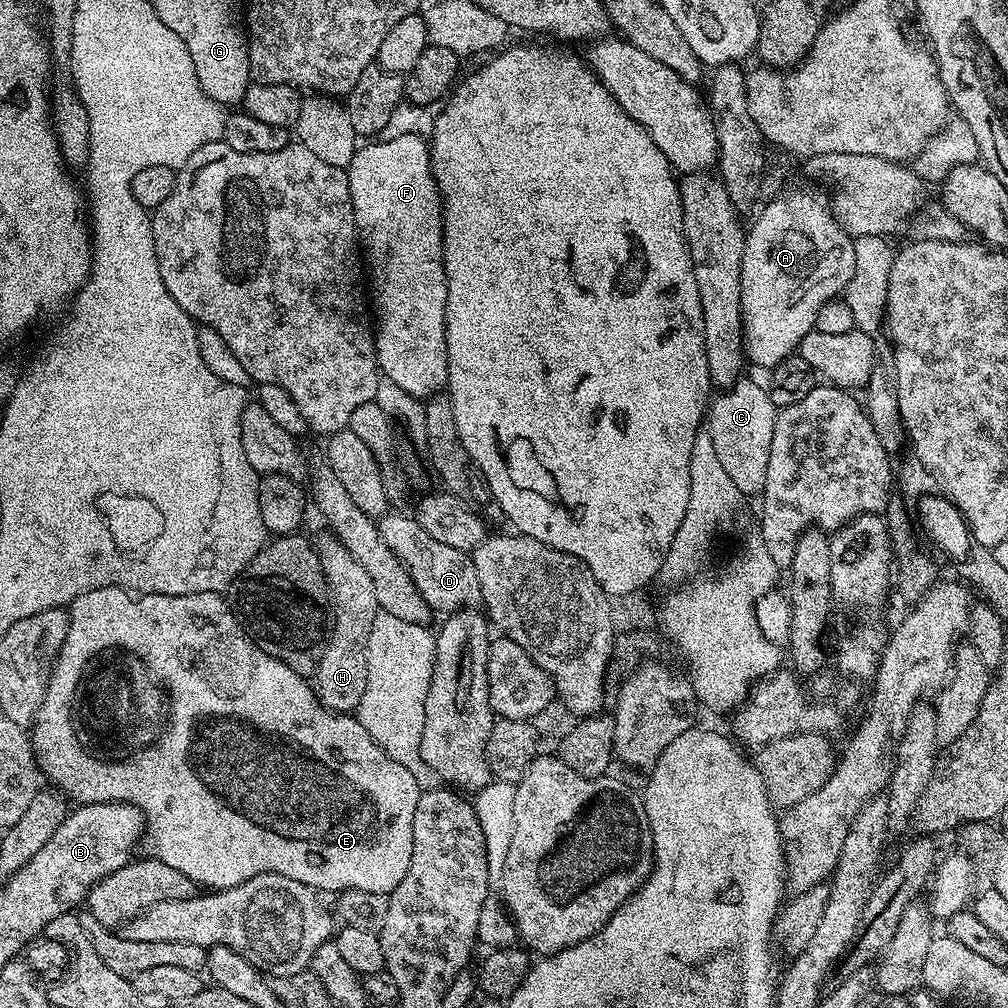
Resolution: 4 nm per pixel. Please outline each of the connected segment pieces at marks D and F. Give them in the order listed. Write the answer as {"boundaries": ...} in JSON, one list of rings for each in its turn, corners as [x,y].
{"boundaries":[[[[392,515],[379,517],[382,538],[390,546],[390,550],[394,550],[394,554],[410,574],[418,594],[422,594],[424,601],[432,607],[433,613],[451,614],[475,605],[480,600],[480,586],[478,570],[474,570],[471,555],[430,538],[430,534],[426,534],[426,530],[422,530],[422,526],[418,526],[418,522],[411,515]]],[[[405,134],[402,138],[391,139],[390,142],[368,142],[357,147],[354,158],[348,163],[348,185],[350,198],[354,206],[356,231],[362,245],[362,256],[366,268],[372,271],[372,288],[370,284],[370,308],[374,313],[374,339],[376,342],[376,361],[380,364],[383,379],[394,382],[394,386],[402,386],[406,394],[417,398],[432,398],[445,391],[448,382],[448,351],[446,350],[446,270],[444,269],[444,208],[440,205],[440,191],[432,173],[432,153],[430,144],[423,136]]]]}

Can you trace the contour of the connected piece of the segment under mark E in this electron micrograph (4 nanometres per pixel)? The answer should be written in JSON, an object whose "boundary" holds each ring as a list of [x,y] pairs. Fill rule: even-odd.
{"boundary":[[[99,588],[90,590],[73,600],[68,613],[68,648],[62,649],[60,664],[55,666],[52,688],[46,688],[42,698],[42,706],[38,710],[38,727],[36,728],[36,749],[39,760],[44,760],[46,775],[52,776],[55,784],[62,785],[62,793],[69,801],[82,804],[129,804],[144,816],[145,833],[142,837],[142,848],[149,857],[166,862],[173,870],[178,870],[190,878],[193,883],[204,890],[233,888],[263,872],[282,874],[286,878],[294,878],[294,882],[302,882],[310,889],[321,893],[339,894],[347,888],[358,890],[374,890],[375,892],[393,892],[406,875],[410,867],[410,854],[414,850],[414,809],[418,807],[418,798],[422,789],[414,782],[414,774],[406,770],[406,766],[394,762],[370,734],[366,734],[366,726],[356,719],[355,715],[332,712],[317,698],[313,685],[303,676],[299,676],[286,662],[278,662],[266,650],[262,650],[248,636],[248,632],[234,618],[227,599],[214,592],[198,594],[139,594],[126,588]],[[107,644],[125,644],[127,648],[136,648],[168,684],[172,684],[172,728],[166,730],[164,740],[152,748],[152,752],[144,752],[144,756],[136,756],[132,764],[96,764],[96,760],[88,760],[80,748],[75,748],[72,728],[68,728],[68,700],[72,700],[72,688],[76,684],[76,672],[82,671],[84,660],[96,652],[96,648],[105,648]]]}

